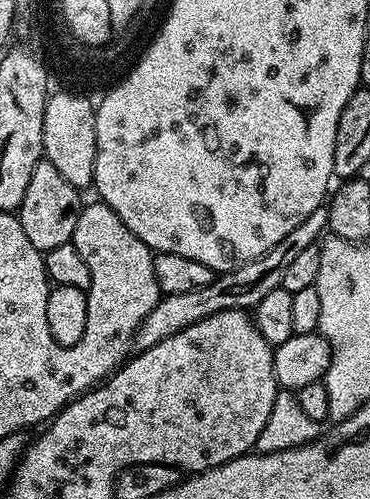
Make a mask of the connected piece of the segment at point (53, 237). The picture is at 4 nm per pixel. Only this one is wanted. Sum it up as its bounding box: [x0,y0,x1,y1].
[19,161,82,252]

